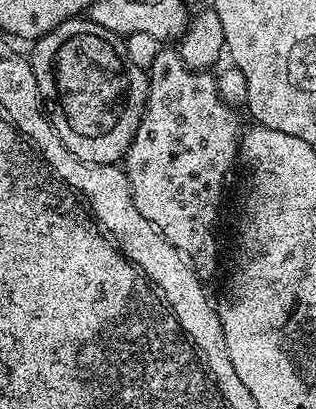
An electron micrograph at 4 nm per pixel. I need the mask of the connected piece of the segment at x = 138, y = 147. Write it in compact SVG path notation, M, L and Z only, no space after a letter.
M162 48L149 75L149 95L139 128L123 159L135 208L191 263L202 279L217 270L217 217L225 177L238 161L243 125L221 99L212 73L189 70L180 53Z

